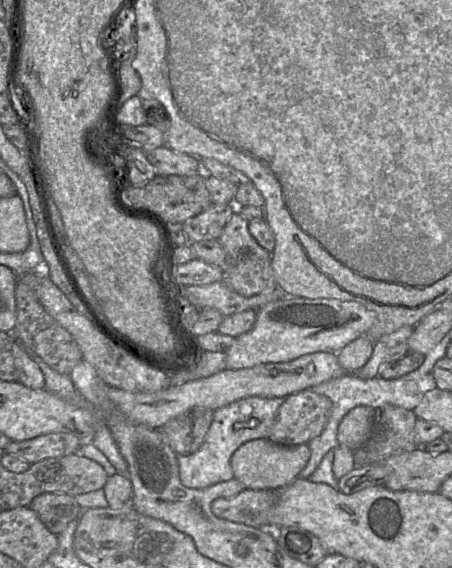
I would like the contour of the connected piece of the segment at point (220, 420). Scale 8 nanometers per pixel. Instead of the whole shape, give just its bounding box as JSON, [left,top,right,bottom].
[178,397,285,489]

